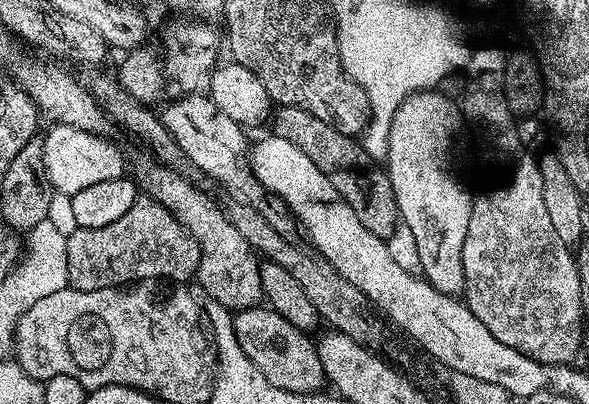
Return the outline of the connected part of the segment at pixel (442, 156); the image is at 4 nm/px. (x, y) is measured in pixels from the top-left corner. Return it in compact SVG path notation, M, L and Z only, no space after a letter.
M433 88L412 94L394 112L386 173L394 188L400 222L414 232L414 244L418 244L419 273L438 292L460 296L464 293L462 244L466 240L466 228L470 228L474 194L468 191L460 167L462 110L440 92Z

